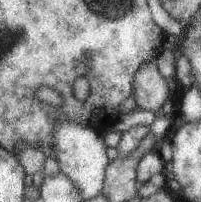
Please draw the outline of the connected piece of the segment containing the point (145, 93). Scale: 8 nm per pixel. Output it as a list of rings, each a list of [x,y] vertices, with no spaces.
[[[149,60],[135,72],[132,93],[135,107],[153,114],[157,113],[166,99],[170,98],[167,84],[157,71],[155,60]]]

